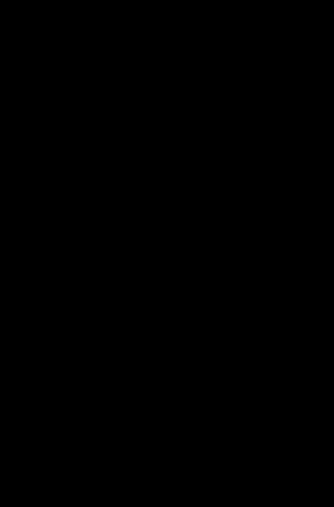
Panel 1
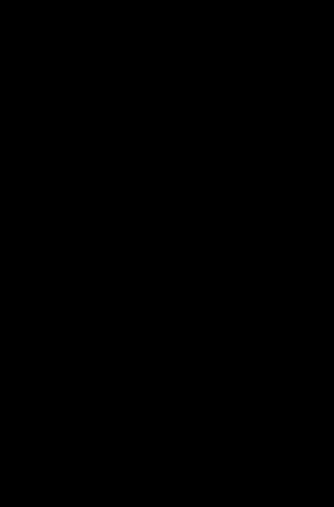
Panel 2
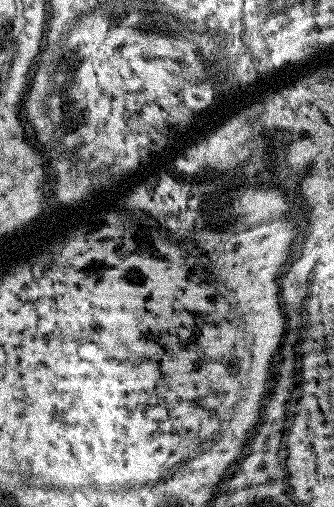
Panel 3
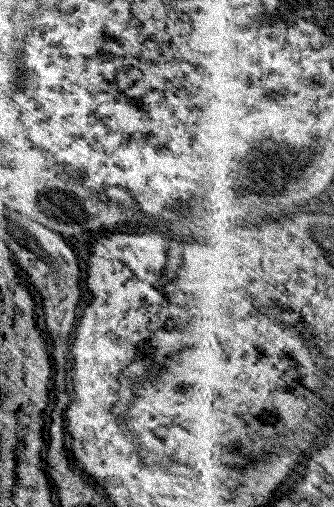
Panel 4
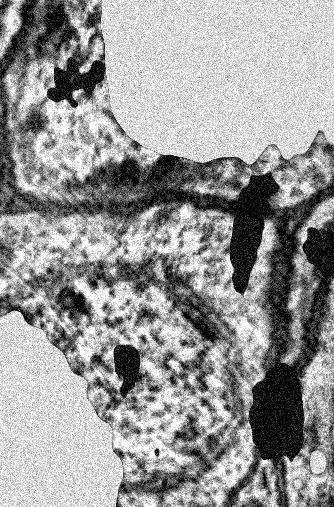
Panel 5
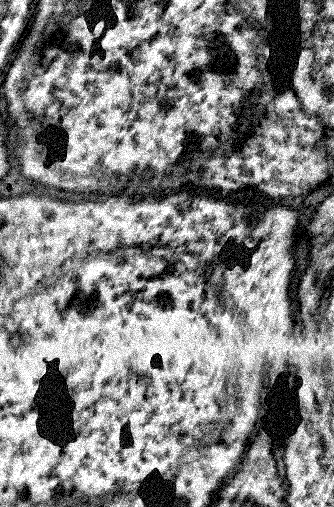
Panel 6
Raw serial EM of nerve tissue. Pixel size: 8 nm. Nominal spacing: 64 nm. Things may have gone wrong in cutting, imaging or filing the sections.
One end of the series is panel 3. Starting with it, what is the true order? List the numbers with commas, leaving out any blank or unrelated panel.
3, 6, 5, 4

